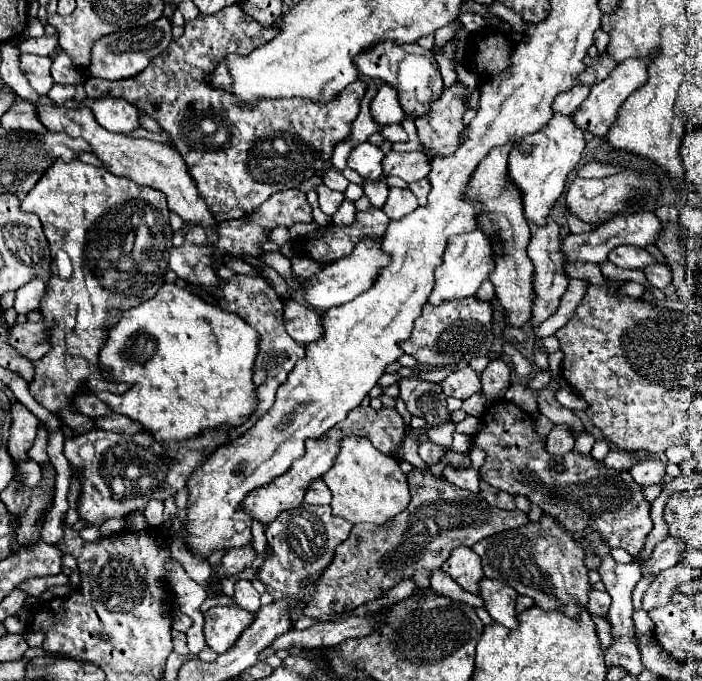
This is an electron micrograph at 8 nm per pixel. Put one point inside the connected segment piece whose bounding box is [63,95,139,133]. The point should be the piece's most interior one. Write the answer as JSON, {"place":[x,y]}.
{"place":[113,113]}

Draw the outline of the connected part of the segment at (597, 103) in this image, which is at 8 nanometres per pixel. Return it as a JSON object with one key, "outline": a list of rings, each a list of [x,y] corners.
{"outline":[[[637,57],[637,59],[625,59],[625,61],[621,61],[621,63],[609,73],[607,79],[603,79],[601,83],[597,83],[597,85],[591,89],[589,97],[587,97],[587,99],[581,103],[581,107],[575,111],[575,115],[573,115],[575,125],[581,127],[583,131],[591,131],[591,133],[597,135],[597,137],[607,135],[607,131],[611,129],[613,121],[617,119],[617,113],[619,113],[619,107],[623,105],[623,101],[625,101],[635,89],[639,89],[639,87],[647,81],[647,67],[649,67],[647,57]]]}

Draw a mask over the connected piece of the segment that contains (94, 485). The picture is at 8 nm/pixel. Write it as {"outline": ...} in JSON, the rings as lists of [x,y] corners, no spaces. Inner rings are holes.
{"outline":[[[91,429],[67,439],[63,453],[71,467],[79,473],[79,481],[83,485],[77,507],[79,517],[89,525],[101,525],[109,517],[125,517],[131,511],[145,509],[149,499],[165,501],[169,495],[175,495],[181,485],[187,483],[189,475],[201,465],[201,455],[207,453],[207,445],[209,441],[205,435],[195,441],[157,443],[145,431],[125,435],[101,429]],[[85,445],[91,445],[95,451],[91,459],[83,459],[79,453]]]}

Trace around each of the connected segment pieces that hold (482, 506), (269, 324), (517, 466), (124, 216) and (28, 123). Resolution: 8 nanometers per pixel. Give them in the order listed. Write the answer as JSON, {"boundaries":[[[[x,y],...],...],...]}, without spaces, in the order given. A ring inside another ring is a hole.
{"boundaries":[[[[413,469],[407,475],[407,479],[409,479],[409,491],[411,491],[411,503],[407,505],[407,509],[397,513],[385,525],[373,525],[373,523],[353,525],[349,537],[335,549],[335,557],[333,557],[331,565],[325,569],[325,573],[321,575],[315,595],[307,601],[307,605],[303,609],[305,617],[321,619],[323,615],[351,611],[359,605],[365,605],[365,603],[381,597],[383,591],[395,587],[405,577],[415,579],[419,587],[427,587],[429,573],[447,561],[447,555],[451,553],[451,549],[455,549],[459,545],[475,545],[479,539],[491,537],[491,535],[507,531],[507,529],[517,529],[529,521],[523,511],[519,511],[519,509],[503,511],[503,509],[489,507],[479,493],[469,493],[465,489],[455,487],[449,481],[439,481],[429,471],[419,473],[417,469]]],[[[235,275],[231,279],[219,279],[217,289],[211,289],[207,293],[217,299],[217,305],[223,311],[239,315],[245,323],[249,323],[259,333],[259,353],[257,353],[255,365],[253,365],[253,383],[255,383],[257,405],[255,405],[249,421],[245,421],[241,427],[235,427],[233,431],[227,433],[227,443],[231,443],[233,439],[241,437],[253,423],[257,423],[257,419],[271,407],[279,385],[287,379],[287,375],[295,367],[295,363],[299,359],[303,359],[305,347],[287,335],[287,331],[283,327],[283,301],[261,275],[259,277]]],[[[507,401],[491,405],[483,415],[483,423],[483,431],[473,437],[473,447],[481,447],[487,453],[481,467],[483,481],[511,495],[527,497],[541,507],[545,515],[551,515],[567,533],[573,533],[573,539],[583,545],[585,567],[597,569],[601,565],[601,559],[585,539],[585,529],[599,533],[611,549],[621,547],[633,559],[639,559],[645,539],[653,529],[649,517],[651,503],[645,499],[643,489],[629,471],[607,469],[603,461],[575,451],[569,451],[555,461],[545,449],[545,439],[535,431],[531,415]],[[557,463],[563,463],[563,471],[555,471]]],[[[59,159],[53,163],[53,167],[43,175],[43,179],[27,193],[27,197],[21,203],[23,211],[33,211],[45,229],[49,247],[53,257],[59,251],[65,251],[71,259],[73,273],[67,279],[61,279],[57,275],[57,267],[53,261],[51,267],[51,279],[47,295],[41,301],[41,311],[45,319],[53,321],[53,329],[49,331],[51,351],[35,361],[35,381],[29,385],[31,395],[47,407],[49,411],[57,413],[59,409],[75,409],[69,401],[75,393],[85,393],[81,389],[81,381],[87,381],[91,393],[111,391],[111,393],[123,393],[129,389],[129,385],[115,385],[109,383],[99,373],[99,349],[105,343],[107,337],[107,311],[119,309],[127,311],[131,307],[137,307],[139,303],[151,299],[163,285],[163,275],[167,271],[167,255],[173,247],[173,231],[169,225],[169,209],[167,201],[163,199],[163,193],[133,183],[131,179],[123,179],[117,175],[111,175],[107,169],[99,169],[93,165],[85,165],[81,161],[75,163],[59,163]],[[123,253],[131,255],[131,263],[123,263]]],[[[29,101],[13,103],[13,107],[3,115],[1,125],[5,129],[21,129],[21,131],[33,131],[33,133],[47,131],[37,117],[37,105]]]]}

